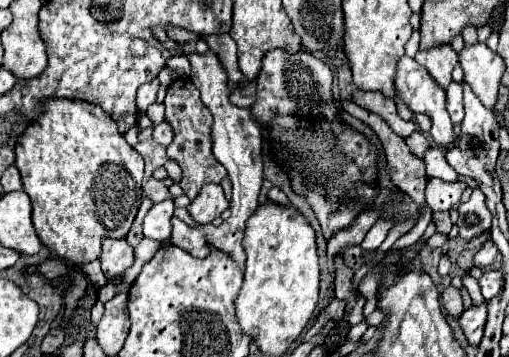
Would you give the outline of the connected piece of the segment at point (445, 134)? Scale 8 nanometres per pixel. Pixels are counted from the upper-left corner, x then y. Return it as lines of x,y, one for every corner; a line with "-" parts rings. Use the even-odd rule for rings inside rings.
404,56
396,66
396,82
394,84
396,84
396,98
400,98
412,112
422,112
432,120
432,128
430,128
432,140
442,148
454,146
452,120
446,112
446,92
432,80
428,70
424,66
420,66
416,60

